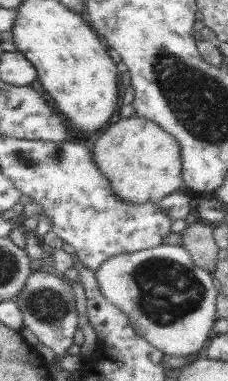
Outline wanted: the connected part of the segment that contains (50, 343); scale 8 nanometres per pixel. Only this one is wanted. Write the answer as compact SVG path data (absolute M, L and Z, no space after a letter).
M39 268L33 270L16 303L23 313L23 327L36 335L38 341L52 349L60 359L62 355L66 355L68 349L74 345L74 335L78 331L78 309L72 287L56 275Z

